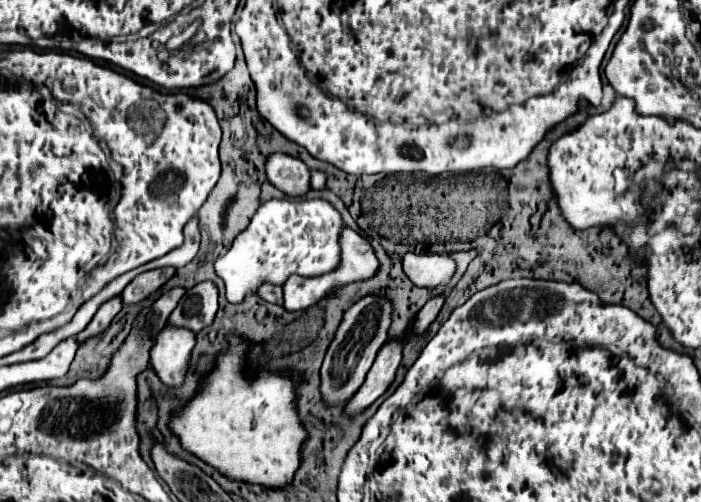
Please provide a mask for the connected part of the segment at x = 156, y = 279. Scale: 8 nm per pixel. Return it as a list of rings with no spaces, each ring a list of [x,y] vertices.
[[[164,267],[164,269],[152,269],[146,273],[140,273],[134,281],[130,281],[126,285],[126,289],[122,291],[122,301],[124,305],[132,305],[138,303],[142,299],[146,299],[148,295],[152,295],[156,289],[160,289],[172,275],[176,273],[176,269],[172,267]]]

